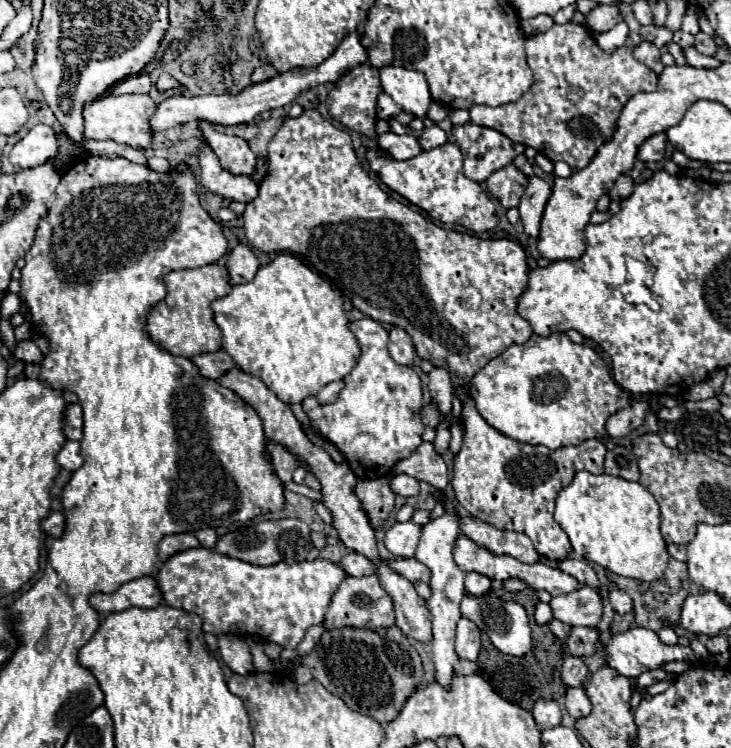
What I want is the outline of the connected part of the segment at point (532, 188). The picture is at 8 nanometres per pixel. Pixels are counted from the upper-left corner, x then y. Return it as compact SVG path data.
M530 177L526 195L520 199L518 211L520 211L524 231L534 239L540 233L540 219L542 219L548 197L550 197L550 185L542 181L540 177Z

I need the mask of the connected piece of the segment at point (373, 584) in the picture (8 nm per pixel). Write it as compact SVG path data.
M374 575L346 577L340 583L334 597L332 597L328 617L326 617L326 625L330 629L338 629L338 627L346 627L346 625L350 625L350 627L368 627L368 629L394 625L392 599L388 597L388 593L384 593L384 589L380 587L380 583Z

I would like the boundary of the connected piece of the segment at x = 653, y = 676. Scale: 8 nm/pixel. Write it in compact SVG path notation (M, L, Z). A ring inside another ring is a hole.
M662 669L646 671L646 673L642 673L642 675L636 679L636 687L632 687L632 691L634 691L634 689L640 689L640 691L642 691L642 687L650 687L650 685L654 685L654 683L660 681L660 679L672 679L672 675L664 673Z

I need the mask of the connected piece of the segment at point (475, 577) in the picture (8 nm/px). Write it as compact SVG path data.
M468 573L464 585L466 585L466 591L472 595L480 595L480 593L490 591L490 579L480 575L480 573Z

